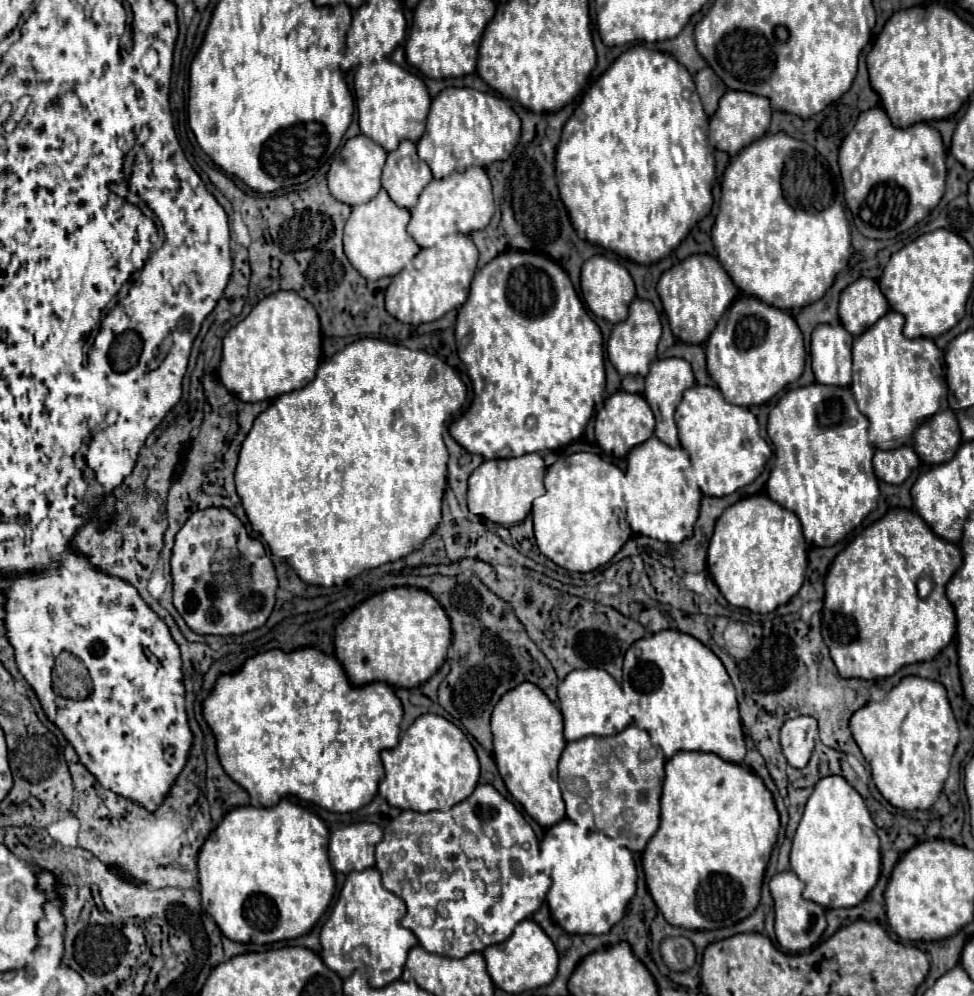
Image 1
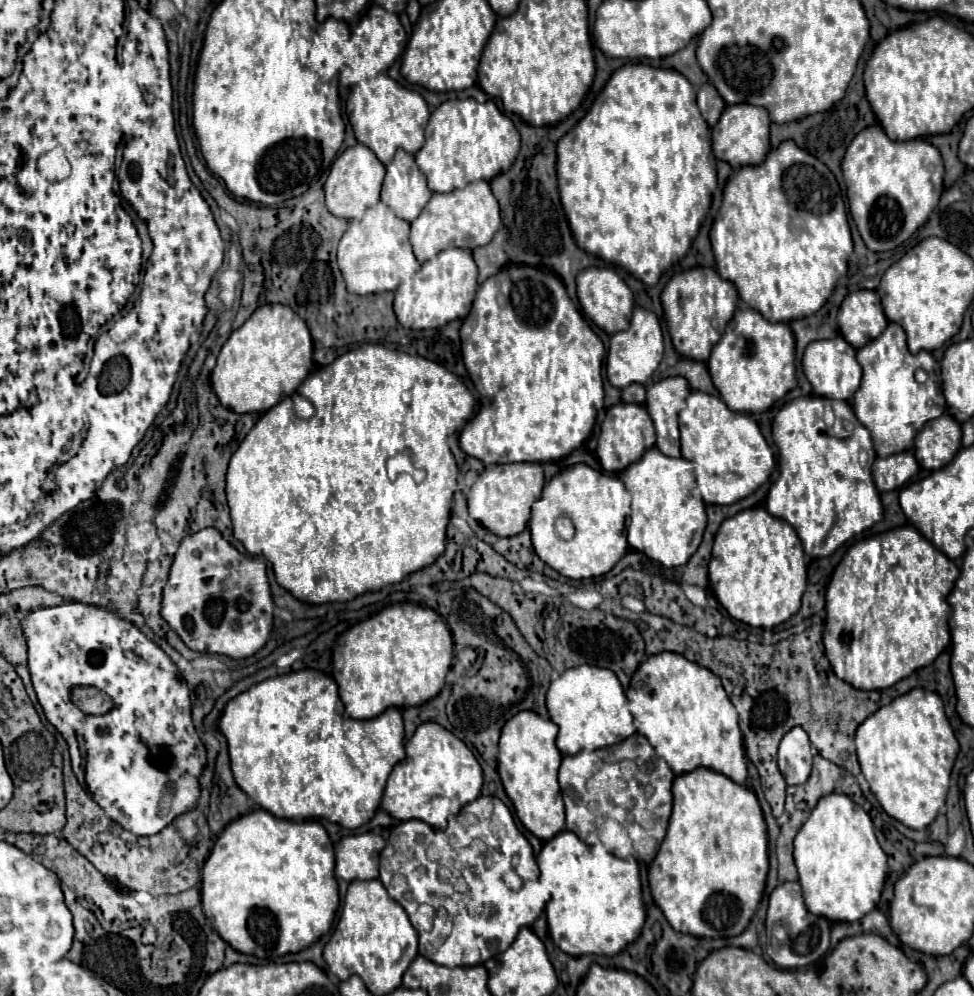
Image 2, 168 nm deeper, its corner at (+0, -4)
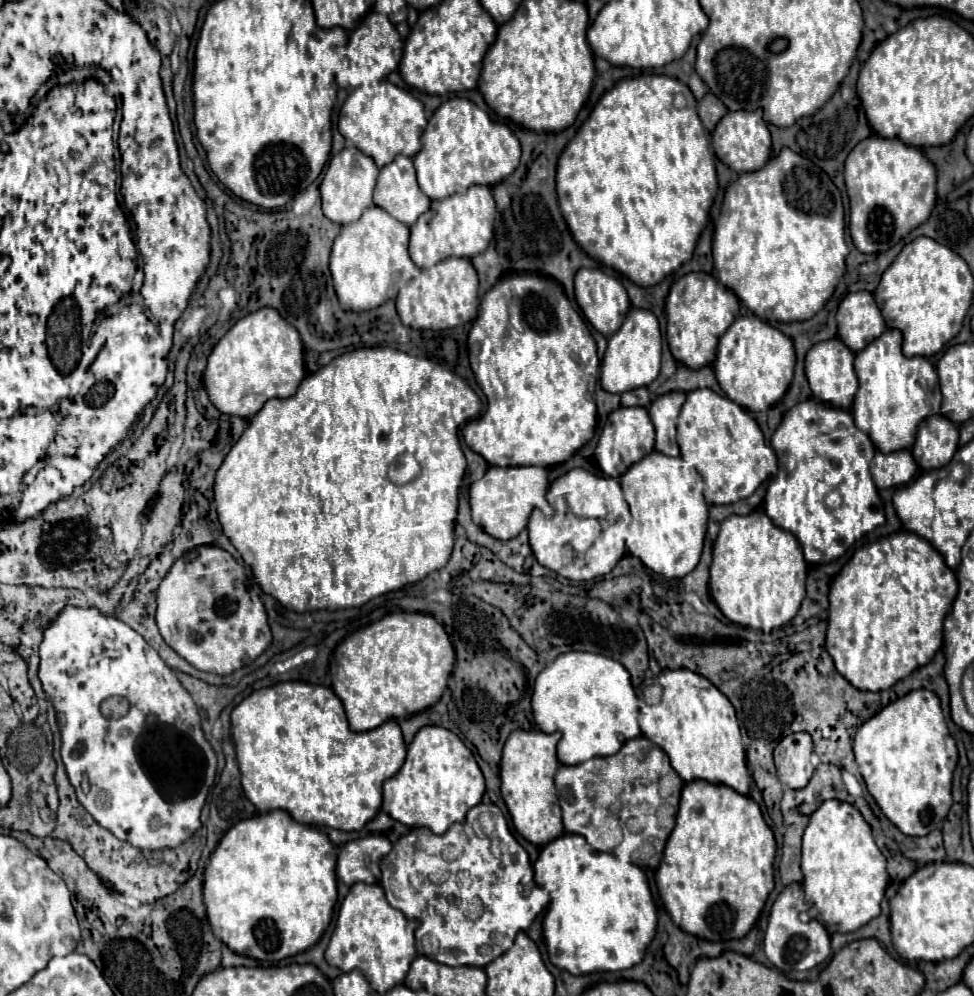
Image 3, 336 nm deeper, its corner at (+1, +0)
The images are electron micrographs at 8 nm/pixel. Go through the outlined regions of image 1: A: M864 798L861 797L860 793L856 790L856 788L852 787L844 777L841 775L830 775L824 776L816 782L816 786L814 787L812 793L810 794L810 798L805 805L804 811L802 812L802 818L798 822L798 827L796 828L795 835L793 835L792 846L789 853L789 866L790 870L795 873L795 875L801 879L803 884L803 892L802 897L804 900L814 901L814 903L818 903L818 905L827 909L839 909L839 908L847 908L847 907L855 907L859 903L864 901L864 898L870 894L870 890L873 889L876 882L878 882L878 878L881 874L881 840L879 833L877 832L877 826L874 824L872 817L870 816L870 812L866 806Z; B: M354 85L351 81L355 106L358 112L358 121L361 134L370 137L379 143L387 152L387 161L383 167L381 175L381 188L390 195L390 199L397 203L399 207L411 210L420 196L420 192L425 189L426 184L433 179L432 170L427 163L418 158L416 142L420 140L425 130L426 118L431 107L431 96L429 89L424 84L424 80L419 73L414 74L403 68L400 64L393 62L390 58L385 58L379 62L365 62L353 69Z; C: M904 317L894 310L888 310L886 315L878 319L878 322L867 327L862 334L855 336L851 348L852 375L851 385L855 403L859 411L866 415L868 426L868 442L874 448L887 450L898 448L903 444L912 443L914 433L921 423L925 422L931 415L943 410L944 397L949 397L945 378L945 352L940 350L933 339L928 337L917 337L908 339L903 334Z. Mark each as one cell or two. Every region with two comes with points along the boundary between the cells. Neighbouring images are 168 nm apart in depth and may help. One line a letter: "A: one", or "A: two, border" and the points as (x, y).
A: one
B: two, border (415, 143), (408, 138), (404, 138), (393, 150), (387, 152)
C: one

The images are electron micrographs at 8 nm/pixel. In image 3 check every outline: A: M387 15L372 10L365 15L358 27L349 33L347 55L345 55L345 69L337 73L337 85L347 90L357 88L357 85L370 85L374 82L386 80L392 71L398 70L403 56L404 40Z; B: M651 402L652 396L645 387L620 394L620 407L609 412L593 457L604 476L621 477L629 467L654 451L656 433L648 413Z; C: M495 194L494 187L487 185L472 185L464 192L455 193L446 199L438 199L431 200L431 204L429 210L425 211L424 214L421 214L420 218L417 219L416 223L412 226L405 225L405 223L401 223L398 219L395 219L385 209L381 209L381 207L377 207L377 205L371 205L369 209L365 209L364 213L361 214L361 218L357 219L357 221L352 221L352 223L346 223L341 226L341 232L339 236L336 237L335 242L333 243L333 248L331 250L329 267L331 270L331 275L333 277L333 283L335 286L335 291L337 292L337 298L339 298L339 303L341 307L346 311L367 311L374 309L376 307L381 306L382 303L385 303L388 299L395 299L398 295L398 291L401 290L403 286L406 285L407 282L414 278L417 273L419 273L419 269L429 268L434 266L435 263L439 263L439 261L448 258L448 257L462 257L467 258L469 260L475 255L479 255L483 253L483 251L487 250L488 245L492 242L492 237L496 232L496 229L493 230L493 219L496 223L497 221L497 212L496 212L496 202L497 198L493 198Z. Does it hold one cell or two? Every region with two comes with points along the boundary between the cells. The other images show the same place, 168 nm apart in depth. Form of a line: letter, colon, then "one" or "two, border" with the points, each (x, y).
A: one
B: two, border (620, 406), (645, 406), (647, 408)
C: two, border (410, 226), (408, 228), (407, 250), (410, 259), (419, 268)

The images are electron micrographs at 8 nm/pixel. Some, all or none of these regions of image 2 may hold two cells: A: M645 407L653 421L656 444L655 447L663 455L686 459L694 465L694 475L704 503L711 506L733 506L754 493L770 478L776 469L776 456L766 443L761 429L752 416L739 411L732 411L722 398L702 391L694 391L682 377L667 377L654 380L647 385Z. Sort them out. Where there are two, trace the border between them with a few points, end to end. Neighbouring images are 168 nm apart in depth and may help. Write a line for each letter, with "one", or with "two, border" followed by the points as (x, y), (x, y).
A: two, border (691, 390), (677, 418), (681, 455)

